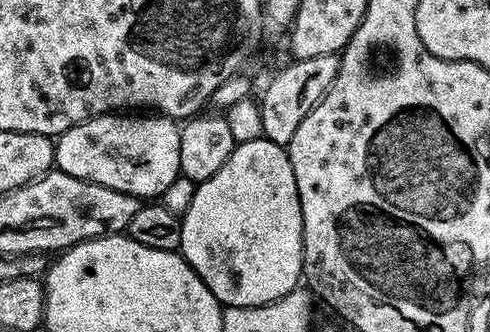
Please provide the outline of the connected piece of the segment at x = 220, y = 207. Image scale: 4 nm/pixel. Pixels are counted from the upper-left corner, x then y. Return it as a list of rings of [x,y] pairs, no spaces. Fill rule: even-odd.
[[[263,138],[248,141],[245,144],[237,144],[230,154],[230,158],[206,182],[196,185],[196,193],[190,202],[190,206],[184,212],[180,225],[182,226],[182,242],[179,253],[190,267],[199,274],[202,282],[215,294],[221,305],[229,308],[249,308],[250,306],[262,306],[290,294],[298,287],[302,280],[304,270],[304,223],[302,222],[302,206],[298,198],[298,182],[294,178],[294,166],[290,166],[288,149],[283,144],[275,144]]]

